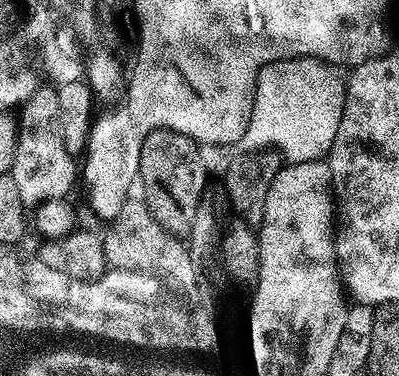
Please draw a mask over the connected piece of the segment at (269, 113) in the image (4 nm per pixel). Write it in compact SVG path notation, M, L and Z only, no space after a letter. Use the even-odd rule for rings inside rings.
M283 59L266 65L256 79L250 125L246 125L246 133L238 144L239 150L264 153L271 149L288 163L324 159L334 145L334 137L338 137L345 86L345 76L321 59Z

